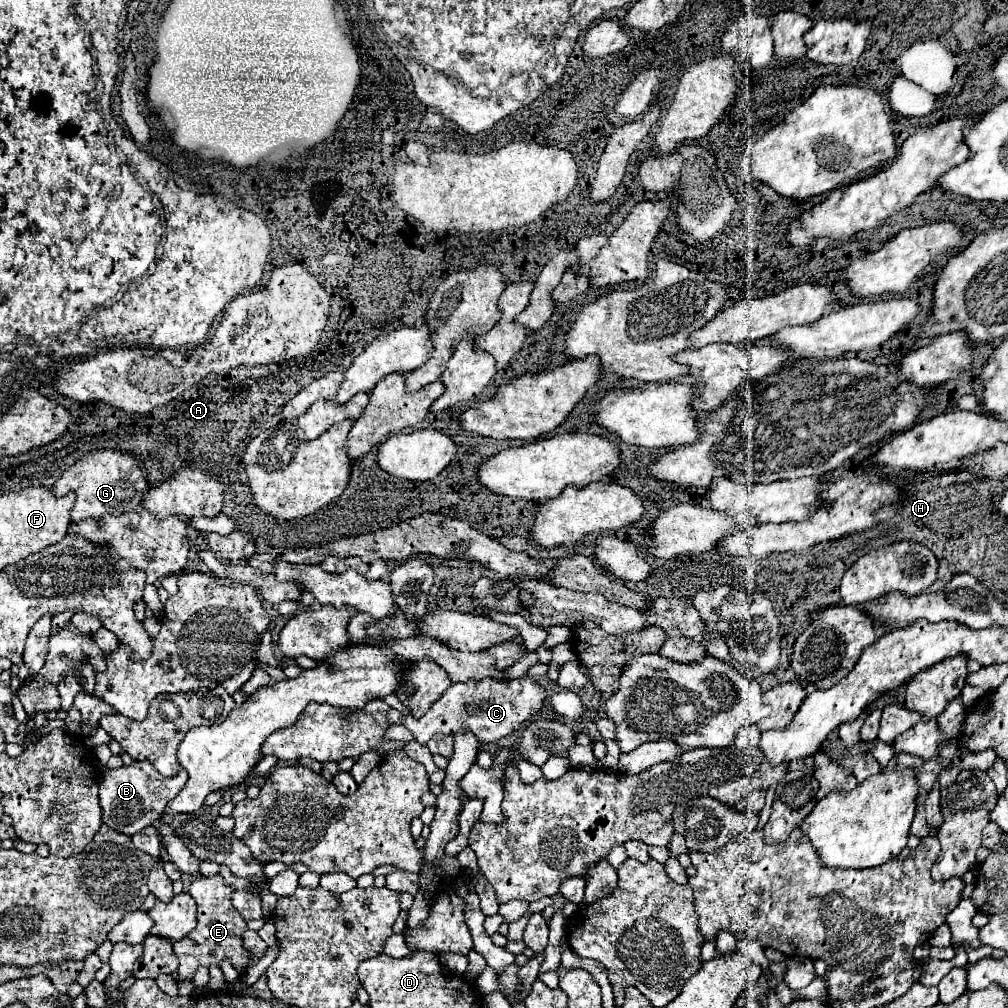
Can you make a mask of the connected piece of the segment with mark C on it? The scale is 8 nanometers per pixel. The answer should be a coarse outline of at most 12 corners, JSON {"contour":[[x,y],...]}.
{"contour":[[533,678],[451,684],[423,718],[389,710],[417,742],[471,730],[481,744],[527,724]]}

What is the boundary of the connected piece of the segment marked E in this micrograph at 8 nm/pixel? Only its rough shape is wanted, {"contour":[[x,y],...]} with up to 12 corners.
{"contour":[[219,874],[189,886],[199,922],[173,944],[179,982],[197,966],[245,964],[243,916]]}

